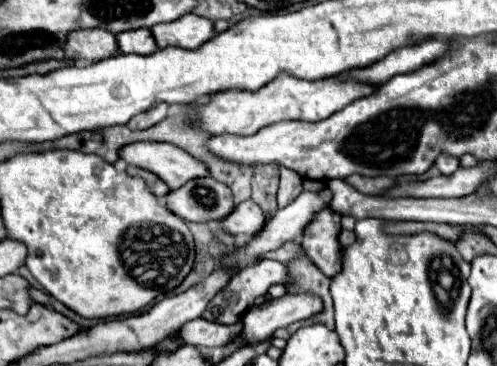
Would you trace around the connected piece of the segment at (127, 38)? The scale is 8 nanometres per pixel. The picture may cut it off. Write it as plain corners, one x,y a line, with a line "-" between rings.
150,28
120,32
116,36
116,40
118,40
120,52
124,52
124,54
152,54
158,50

